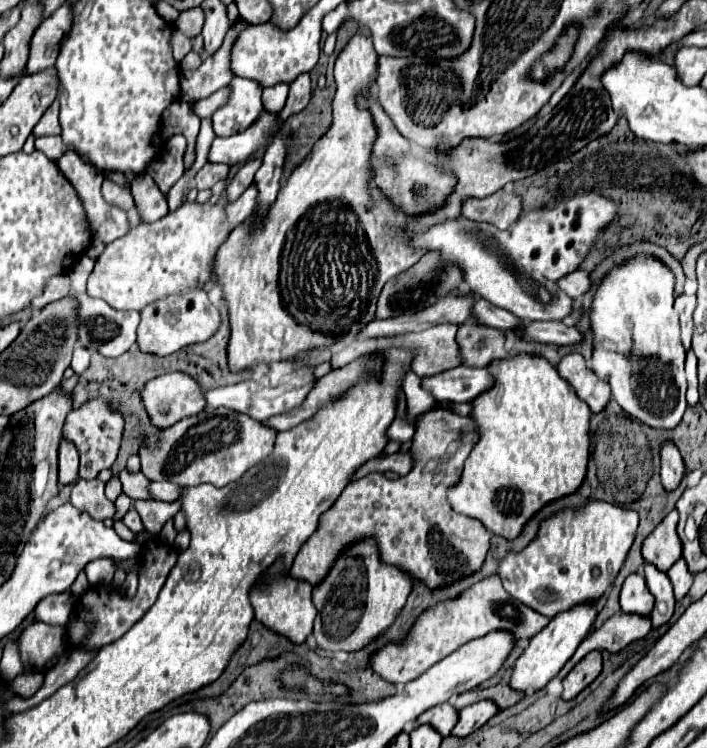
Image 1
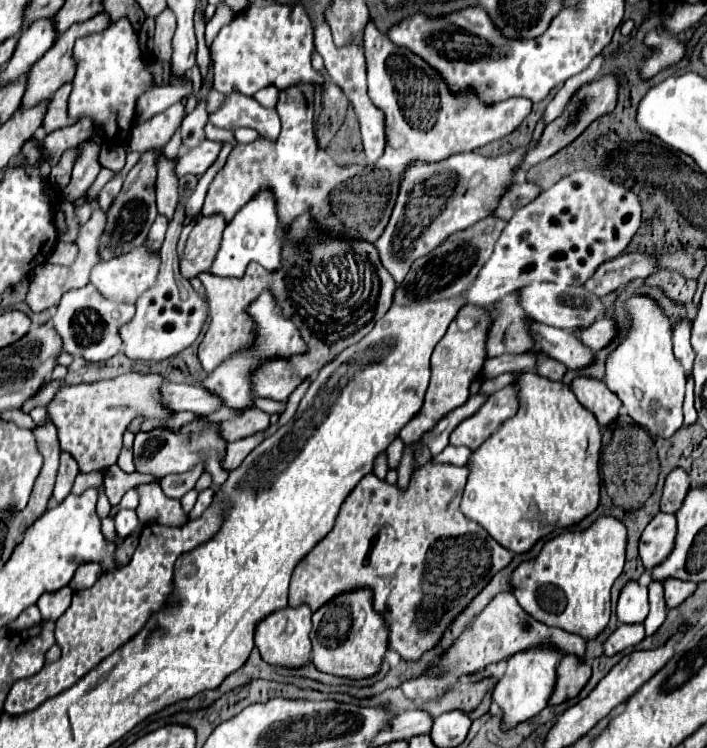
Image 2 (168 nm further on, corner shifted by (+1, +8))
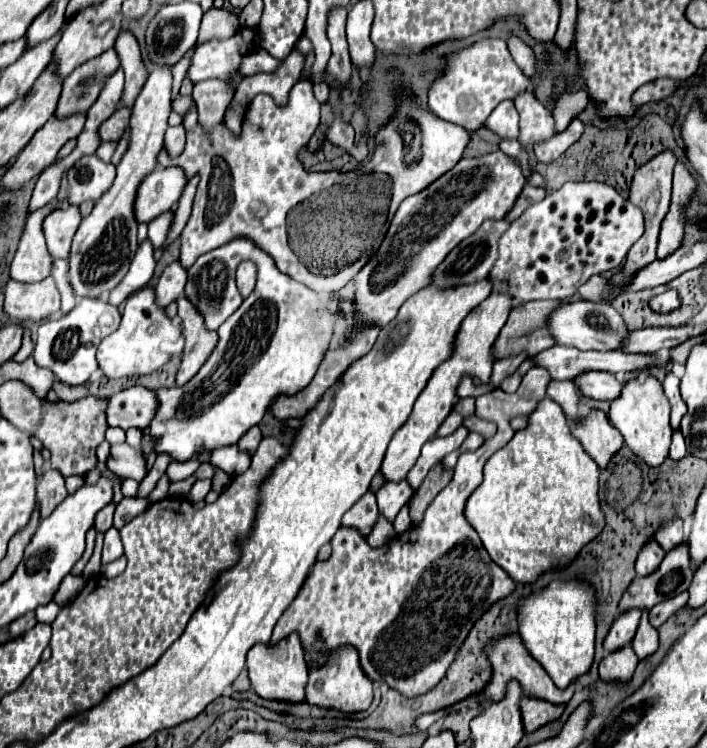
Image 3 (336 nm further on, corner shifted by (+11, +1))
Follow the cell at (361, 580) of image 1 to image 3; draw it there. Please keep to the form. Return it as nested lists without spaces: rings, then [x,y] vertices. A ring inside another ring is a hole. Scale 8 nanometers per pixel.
[[[340,648],[332,654],[326,666],[310,670],[306,700],[310,706],[340,710],[344,714],[356,714],[368,710],[368,706],[372,704],[372,682],[368,680],[368,676],[364,676],[364,672],[360,672],[360,664],[354,648]]]

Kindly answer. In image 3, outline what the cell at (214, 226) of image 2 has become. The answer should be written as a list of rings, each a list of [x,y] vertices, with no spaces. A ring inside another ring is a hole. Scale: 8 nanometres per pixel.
[[[178,262],[170,264],[156,286],[156,304],[160,308],[166,308],[170,302],[180,298],[184,294],[184,280],[186,280],[186,270],[180,268]]]

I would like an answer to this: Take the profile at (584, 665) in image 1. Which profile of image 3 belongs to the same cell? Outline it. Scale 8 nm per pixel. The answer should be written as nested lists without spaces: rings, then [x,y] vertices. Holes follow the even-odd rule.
[[[524,696],[524,700],[520,698],[520,714],[522,714],[522,726],[524,732],[536,732],[538,728],[542,728],[544,724],[560,718],[560,714],[564,712],[564,706],[552,706],[552,704],[544,704],[542,700],[528,700]]]

